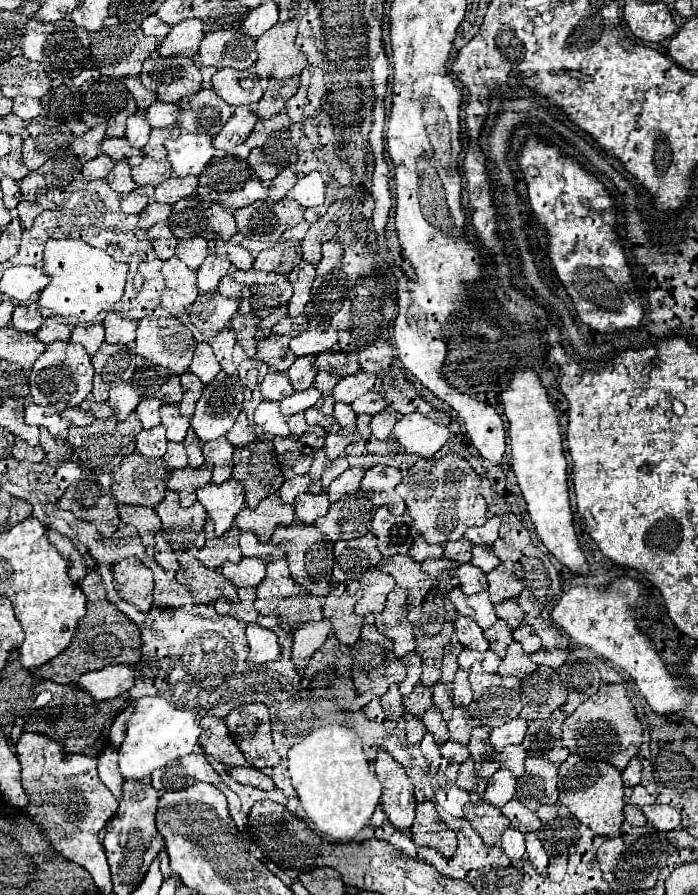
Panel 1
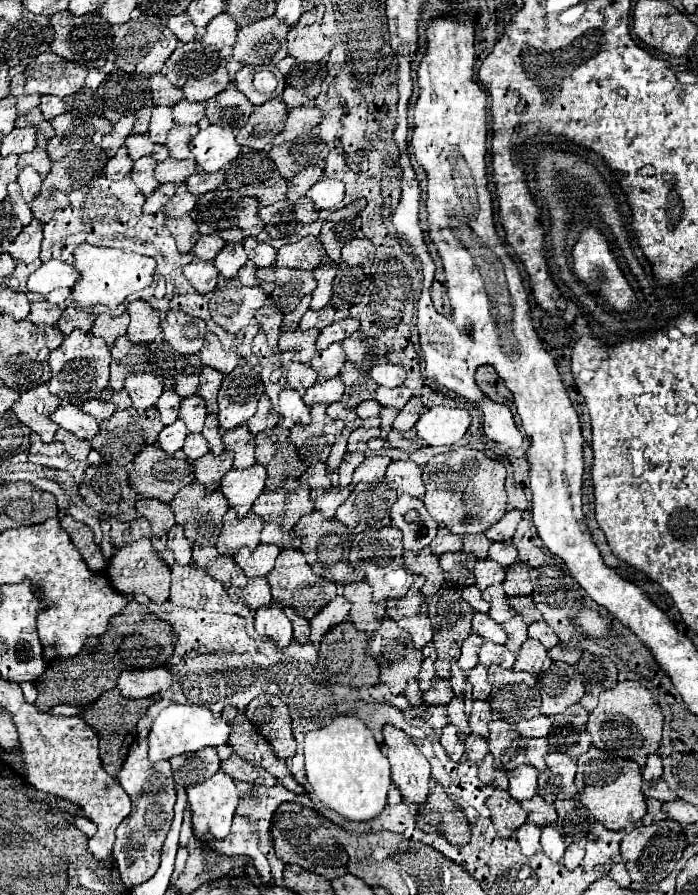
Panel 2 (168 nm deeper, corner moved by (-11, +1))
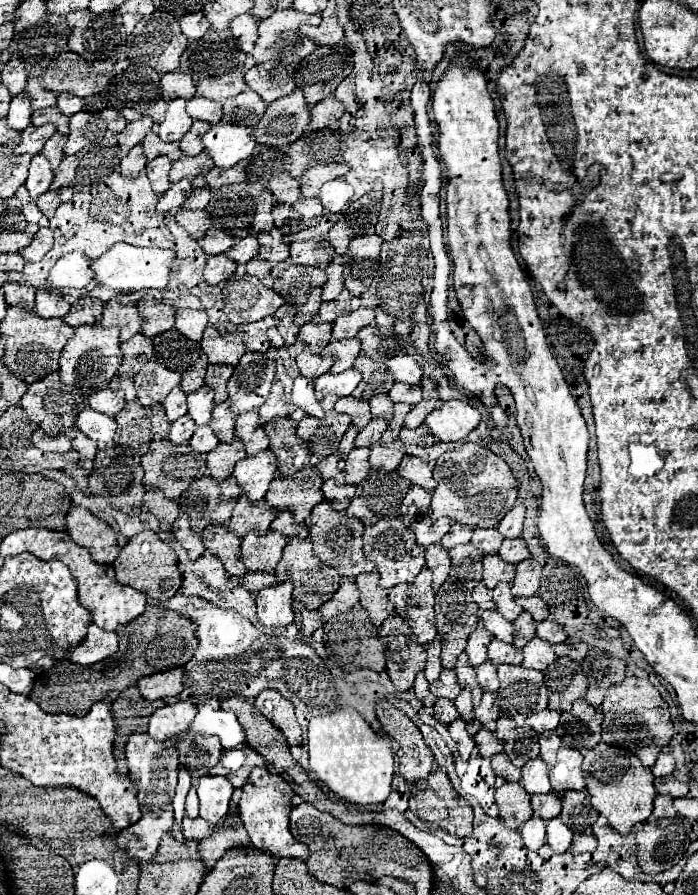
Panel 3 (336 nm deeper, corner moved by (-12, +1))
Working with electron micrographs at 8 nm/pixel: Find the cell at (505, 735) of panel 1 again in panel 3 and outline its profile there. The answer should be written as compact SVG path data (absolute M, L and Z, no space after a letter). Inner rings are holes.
M541 711L541 713L535 713L531 717L527 717L527 723L531 725L533 731L537 733L543 733L543 731L553 731L559 723L559 711Z

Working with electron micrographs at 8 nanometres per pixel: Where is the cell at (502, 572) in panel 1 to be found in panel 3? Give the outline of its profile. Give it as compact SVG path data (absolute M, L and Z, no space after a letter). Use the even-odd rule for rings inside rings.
M533 559L521 561L515 565L515 579L511 585L513 595L537 595L539 583L541 583L541 565Z

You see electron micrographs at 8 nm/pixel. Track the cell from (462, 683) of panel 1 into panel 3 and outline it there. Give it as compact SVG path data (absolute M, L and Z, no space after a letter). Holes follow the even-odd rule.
M491 661L481 663L477 669L477 683L481 685L483 691L497 691L499 689L499 679L497 679L497 665Z

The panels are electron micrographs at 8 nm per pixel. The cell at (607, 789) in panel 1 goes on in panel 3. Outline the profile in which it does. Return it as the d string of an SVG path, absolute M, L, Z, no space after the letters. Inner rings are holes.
M601 741L597 747L587 751L583 761L583 773L587 791L591 795L591 805L599 811L599 815L607 817L609 825L617 833L629 833L635 823L647 821L653 811L655 799L653 773L651 769L645 769L635 755Z

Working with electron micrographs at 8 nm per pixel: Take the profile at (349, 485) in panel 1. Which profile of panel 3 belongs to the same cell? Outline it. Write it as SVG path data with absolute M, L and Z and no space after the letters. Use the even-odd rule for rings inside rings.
M377 445L371 449L371 471L397 471L403 455L401 449L385 449Z

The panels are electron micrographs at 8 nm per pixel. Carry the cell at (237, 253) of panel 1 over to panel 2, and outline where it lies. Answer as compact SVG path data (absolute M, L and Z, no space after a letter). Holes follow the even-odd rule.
M248 237L244 241L244 247L246 247L246 253L248 253L248 259L256 267L270 267L270 265L274 265L274 261L276 261L276 249L270 247L268 243L258 241L256 237Z

